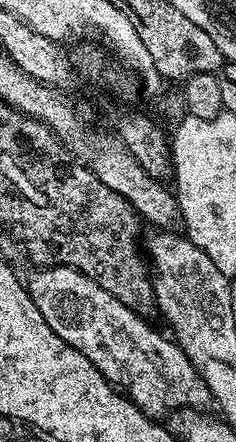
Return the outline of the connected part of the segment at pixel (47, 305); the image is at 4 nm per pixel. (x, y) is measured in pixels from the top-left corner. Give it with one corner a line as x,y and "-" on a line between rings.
46,266
33,271
26,278
26,285
38,312
42,312
42,320
46,320
70,348
78,348
107,382
115,383
116,374
128,374
124,378
128,385
127,397
143,414
160,416
156,414
163,410
180,412
185,408
204,412
209,409
208,405
213,405
210,388
206,388
183,348
167,333
159,334
145,315
122,304
122,300
106,292
106,288
90,280
90,276
69,266

